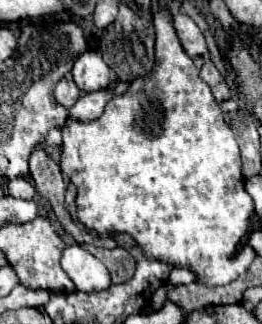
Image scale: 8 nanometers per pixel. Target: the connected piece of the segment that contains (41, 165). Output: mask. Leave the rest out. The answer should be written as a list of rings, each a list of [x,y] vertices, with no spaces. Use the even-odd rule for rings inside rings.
[[[35,149],[31,153],[31,159],[29,159],[29,169],[31,169],[31,177],[33,177],[37,193],[51,203],[53,213],[57,215],[59,223],[63,225],[65,233],[71,235],[79,243],[95,243],[95,245],[99,245],[99,239],[95,239],[87,231],[79,229],[73,223],[73,219],[67,213],[67,209],[65,209],[65,183],[63,183],[59,165],[43,149]]]

